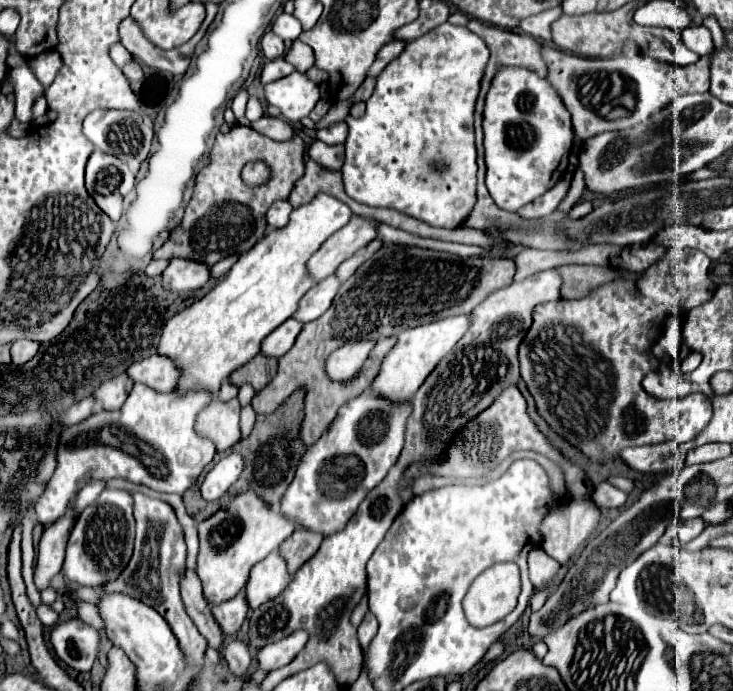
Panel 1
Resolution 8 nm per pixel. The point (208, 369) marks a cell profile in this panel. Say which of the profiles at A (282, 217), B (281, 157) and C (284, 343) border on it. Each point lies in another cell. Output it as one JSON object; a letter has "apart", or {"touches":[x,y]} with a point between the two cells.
{"A":{"touches":[284,225]},"B":{"touches":[256,243]},"C":{"touches":[273,330]}}

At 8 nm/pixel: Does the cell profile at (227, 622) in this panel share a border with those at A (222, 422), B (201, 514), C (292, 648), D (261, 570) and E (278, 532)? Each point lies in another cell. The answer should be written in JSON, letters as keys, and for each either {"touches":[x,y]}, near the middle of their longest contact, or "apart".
{"A":"apart","B":"apart","C":"apart","D":{"touches":[247,599]},"E":{"touches":[230,597]}}

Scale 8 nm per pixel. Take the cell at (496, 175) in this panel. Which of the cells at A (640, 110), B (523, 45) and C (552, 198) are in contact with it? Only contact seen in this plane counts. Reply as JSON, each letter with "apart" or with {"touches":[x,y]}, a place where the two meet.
{"A":{"touches":[563,103]},"B":{"touches":[510,66]},"C":{"touches":[544,193]}}

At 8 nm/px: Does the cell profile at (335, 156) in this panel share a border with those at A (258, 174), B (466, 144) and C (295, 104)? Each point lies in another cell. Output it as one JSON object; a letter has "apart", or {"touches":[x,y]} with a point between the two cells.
{"A":"apart","B":{"touches":[344,157]},"C":"apart"}

